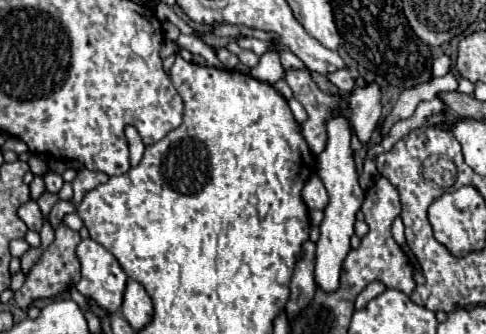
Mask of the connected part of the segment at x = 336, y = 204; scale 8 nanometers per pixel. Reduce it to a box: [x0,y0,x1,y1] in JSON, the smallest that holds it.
[315,110,365,292]

